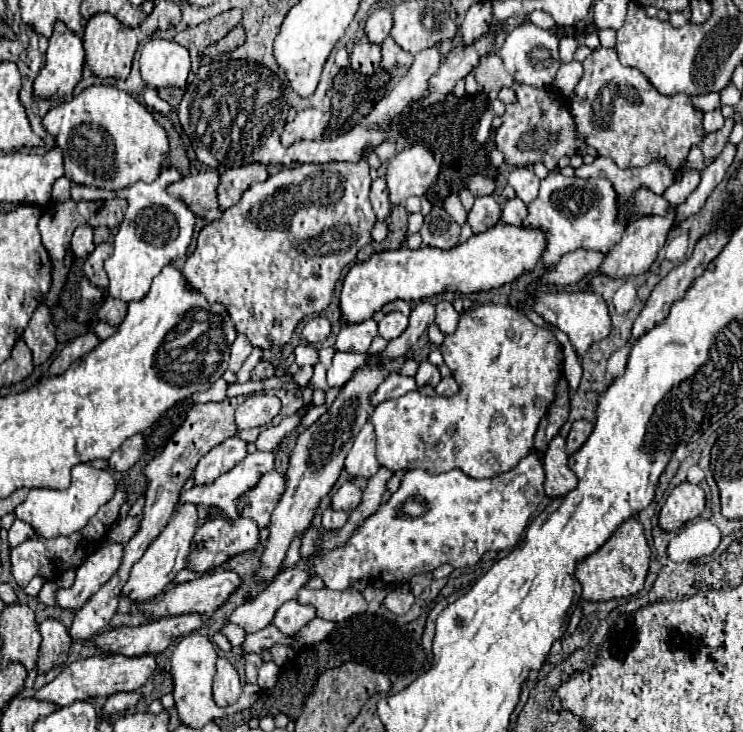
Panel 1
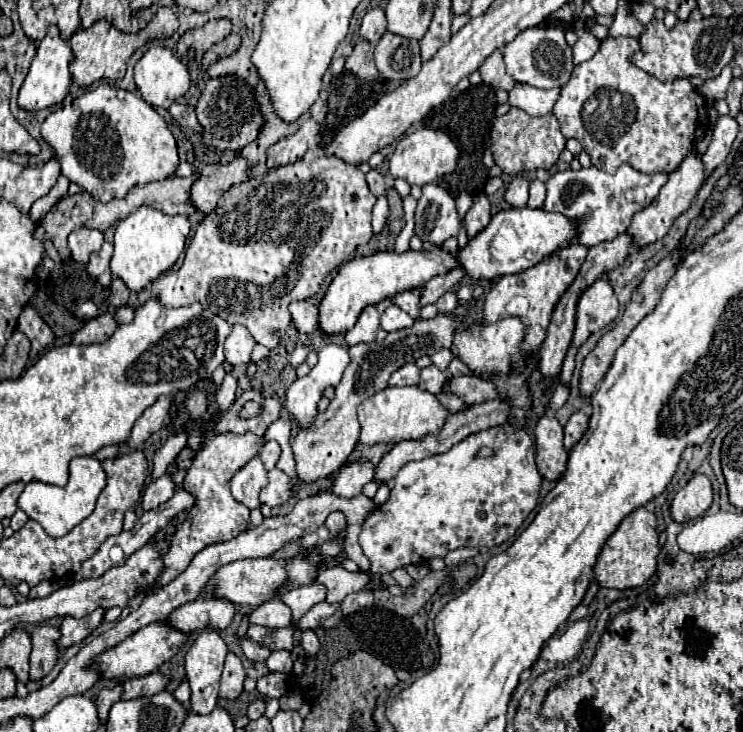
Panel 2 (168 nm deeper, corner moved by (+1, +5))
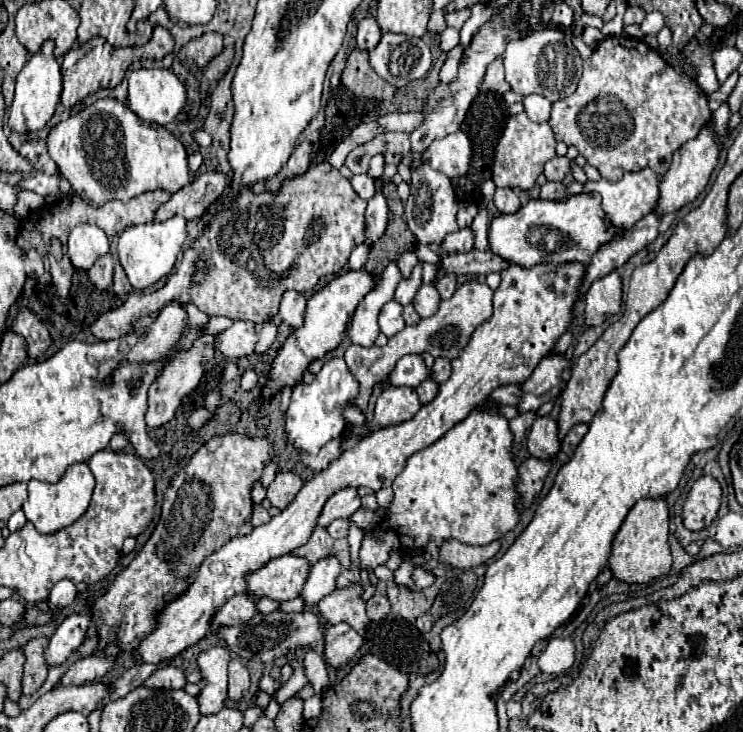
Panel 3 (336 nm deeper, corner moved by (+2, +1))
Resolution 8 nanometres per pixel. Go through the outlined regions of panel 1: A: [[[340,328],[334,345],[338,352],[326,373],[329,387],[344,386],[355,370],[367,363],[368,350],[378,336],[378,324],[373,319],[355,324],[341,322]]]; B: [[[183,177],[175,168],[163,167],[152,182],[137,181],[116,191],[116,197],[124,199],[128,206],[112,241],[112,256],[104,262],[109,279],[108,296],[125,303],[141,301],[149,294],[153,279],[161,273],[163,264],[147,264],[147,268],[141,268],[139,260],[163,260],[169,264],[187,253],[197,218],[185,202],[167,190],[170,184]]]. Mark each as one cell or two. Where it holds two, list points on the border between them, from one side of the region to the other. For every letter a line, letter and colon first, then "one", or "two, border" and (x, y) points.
A: two, border (338, 352), (353, 352), (367, 353)
B: one

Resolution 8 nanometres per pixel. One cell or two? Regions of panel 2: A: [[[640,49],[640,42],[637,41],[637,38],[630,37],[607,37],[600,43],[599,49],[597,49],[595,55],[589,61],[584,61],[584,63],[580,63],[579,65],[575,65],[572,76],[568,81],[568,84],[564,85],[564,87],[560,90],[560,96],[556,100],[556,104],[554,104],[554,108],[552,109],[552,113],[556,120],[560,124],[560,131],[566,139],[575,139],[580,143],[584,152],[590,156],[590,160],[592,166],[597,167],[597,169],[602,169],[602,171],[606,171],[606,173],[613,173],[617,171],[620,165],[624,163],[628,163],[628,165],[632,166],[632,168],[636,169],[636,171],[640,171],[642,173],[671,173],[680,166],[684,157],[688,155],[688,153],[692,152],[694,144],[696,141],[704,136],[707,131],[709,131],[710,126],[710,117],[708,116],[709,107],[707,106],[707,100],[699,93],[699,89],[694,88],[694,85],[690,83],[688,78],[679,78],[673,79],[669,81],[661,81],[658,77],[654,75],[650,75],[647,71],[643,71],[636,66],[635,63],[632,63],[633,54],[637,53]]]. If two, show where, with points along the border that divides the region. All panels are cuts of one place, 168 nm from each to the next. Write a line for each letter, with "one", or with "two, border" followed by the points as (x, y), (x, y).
A: one

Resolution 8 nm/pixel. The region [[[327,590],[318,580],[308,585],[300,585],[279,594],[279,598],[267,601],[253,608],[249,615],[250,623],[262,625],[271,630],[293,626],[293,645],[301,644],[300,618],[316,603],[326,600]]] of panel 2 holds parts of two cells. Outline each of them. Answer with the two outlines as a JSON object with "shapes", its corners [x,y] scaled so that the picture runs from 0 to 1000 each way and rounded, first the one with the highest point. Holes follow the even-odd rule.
{"shapes":[[[[428,792],[415,799],[404,799],[397,805],[389,805],[384,810],[376,811],[380,820],[393,836],[394,855],[394,881],[405,880],[405,857],[402,855],[404,844],[410,840],[416,832],[420,832],[425,824],[439,820],[440,806]]],[[[373,817],[341,831],[335,847],[341,854],[353,854],[353,857],[365,858],[365,861],[374,861],[378,857],[393,854],[393,836],[388,827]]]]}

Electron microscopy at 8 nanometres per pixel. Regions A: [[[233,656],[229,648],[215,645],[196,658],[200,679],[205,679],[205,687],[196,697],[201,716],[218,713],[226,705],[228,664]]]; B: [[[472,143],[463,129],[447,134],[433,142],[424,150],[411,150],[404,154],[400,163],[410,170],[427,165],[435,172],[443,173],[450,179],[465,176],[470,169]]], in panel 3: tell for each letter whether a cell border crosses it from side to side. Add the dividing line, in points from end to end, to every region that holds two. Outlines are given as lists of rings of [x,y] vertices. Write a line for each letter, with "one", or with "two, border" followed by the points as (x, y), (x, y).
A: one
B: one

